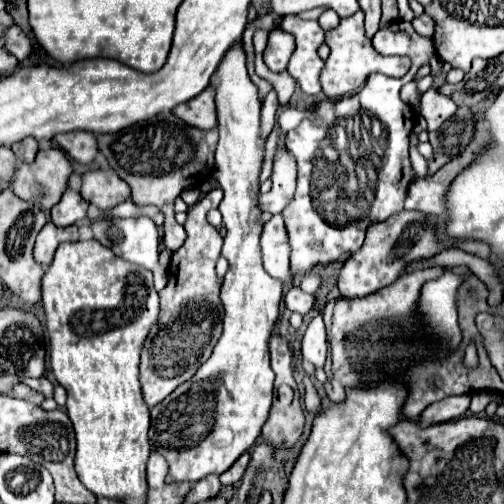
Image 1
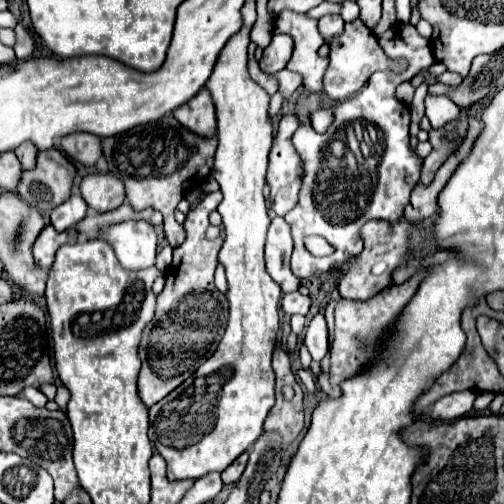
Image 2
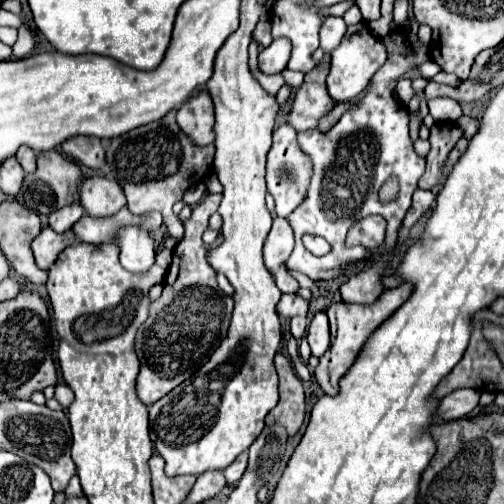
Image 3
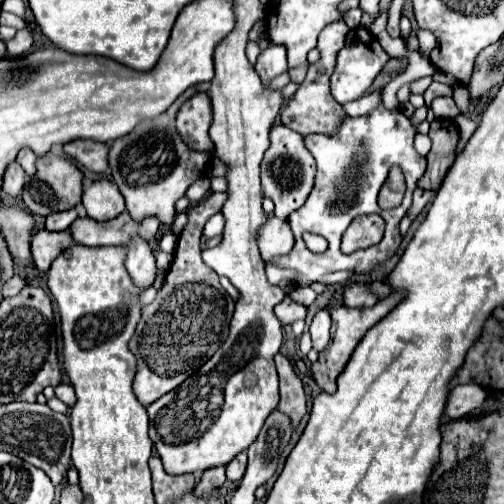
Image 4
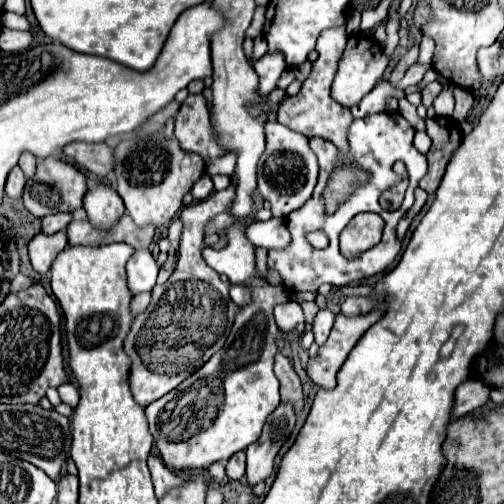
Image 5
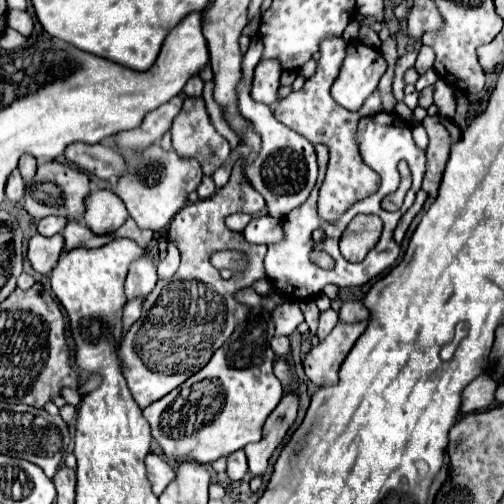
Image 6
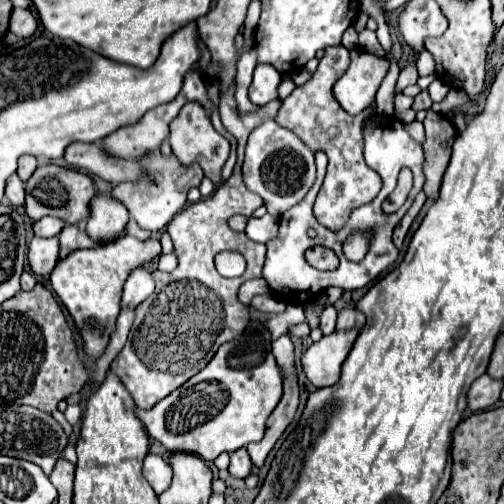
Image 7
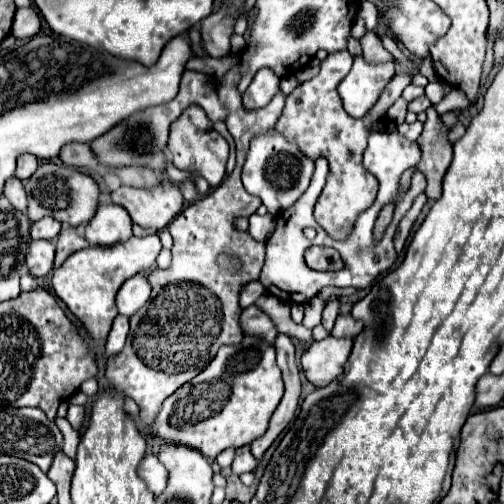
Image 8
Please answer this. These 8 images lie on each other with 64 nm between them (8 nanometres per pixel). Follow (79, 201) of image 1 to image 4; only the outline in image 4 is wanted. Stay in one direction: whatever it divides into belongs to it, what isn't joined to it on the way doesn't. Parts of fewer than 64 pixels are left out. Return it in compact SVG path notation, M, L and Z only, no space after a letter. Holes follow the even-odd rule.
M66 210L66 212L54 212L46 218L46 230L50 232L60 232L60 230L66 230L70 228L70 224L78 218L76 210Z

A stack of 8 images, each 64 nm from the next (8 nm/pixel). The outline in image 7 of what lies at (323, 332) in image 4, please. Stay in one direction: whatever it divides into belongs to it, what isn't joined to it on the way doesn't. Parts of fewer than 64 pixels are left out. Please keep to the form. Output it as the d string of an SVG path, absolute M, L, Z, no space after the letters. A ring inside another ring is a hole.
M326 306L322 316L320 316L320 328L324 334L332 334L336 326L336 308L334 306Z

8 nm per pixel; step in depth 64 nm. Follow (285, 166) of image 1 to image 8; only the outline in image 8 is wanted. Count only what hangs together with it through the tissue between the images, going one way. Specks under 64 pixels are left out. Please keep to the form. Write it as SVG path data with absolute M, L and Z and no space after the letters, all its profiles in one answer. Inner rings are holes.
M268 130L266 134L252 138L242 172L242 182L250 194L262 200L262 204L268 208L270 214L278 214L290 208L306 192L312 172L314 172L314 162L306 158L296 144L288 142L276 130Z

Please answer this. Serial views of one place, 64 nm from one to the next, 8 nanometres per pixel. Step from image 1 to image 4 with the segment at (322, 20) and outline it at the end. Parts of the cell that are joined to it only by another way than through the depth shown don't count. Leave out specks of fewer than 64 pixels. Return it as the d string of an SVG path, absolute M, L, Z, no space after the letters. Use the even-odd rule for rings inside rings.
M338 20L334 24L328 24L320 36L318 36L318 50L320 50L320 60L310 64L308 68L308 74L306 74L306 80L300 84L298 92L288 100L288 104L282 108L280 112L280 120L284 126L288 126L290 130L302 134L302 136L308 136L308 134L326 134L326 136L332 136L338 132L340 124L346 120L346 112L344 108L332 100L332 94L330 94L330 76L334 72L334 66L336 66L336 54L340 48L344 48L344 40L346 40L346 34L348 34L348 26L344 24L344 20Z

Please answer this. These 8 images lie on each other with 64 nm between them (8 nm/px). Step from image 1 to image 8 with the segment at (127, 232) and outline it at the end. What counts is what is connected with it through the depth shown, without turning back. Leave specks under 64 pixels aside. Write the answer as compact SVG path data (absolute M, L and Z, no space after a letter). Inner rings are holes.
M136 274L132 276L128 282L122 284L122 288L116 294L116 308L120 314L124 316L132 316L136 314L150 298L150 284L146 274Z

